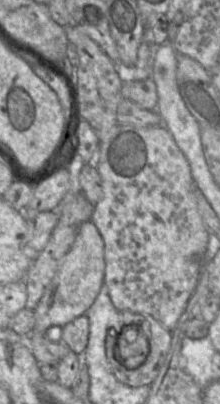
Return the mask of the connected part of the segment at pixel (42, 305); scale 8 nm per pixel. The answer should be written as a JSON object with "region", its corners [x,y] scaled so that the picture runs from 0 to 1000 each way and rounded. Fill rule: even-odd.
{"region":[[[400,545],[359,559],[327,609],[286,636],[250,683],[150,767],[159,782],[150,819],[127,834],[105,837],[177,901],[273,896],[314,871],[327,871],[282,847],[223,844],[209,817],[232,807],[286,809],[341,787],[391,777],[455,723],[473,700],[473,678],[473,599],[436,559]]]}

